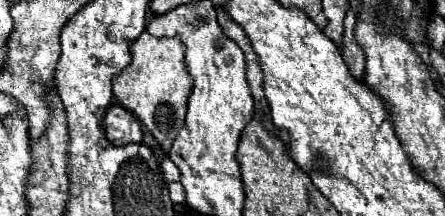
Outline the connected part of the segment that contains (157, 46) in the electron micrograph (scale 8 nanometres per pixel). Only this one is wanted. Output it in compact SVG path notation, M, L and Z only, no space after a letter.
M143 31L129 45L133 61L113 79L113 95L127 107L159 141L163 151L169 151L173 139L183 127L183 115L187 109L187 95L191 95L191 75L187 75L187 65L183 63L183 43L177 37L153 37Z

